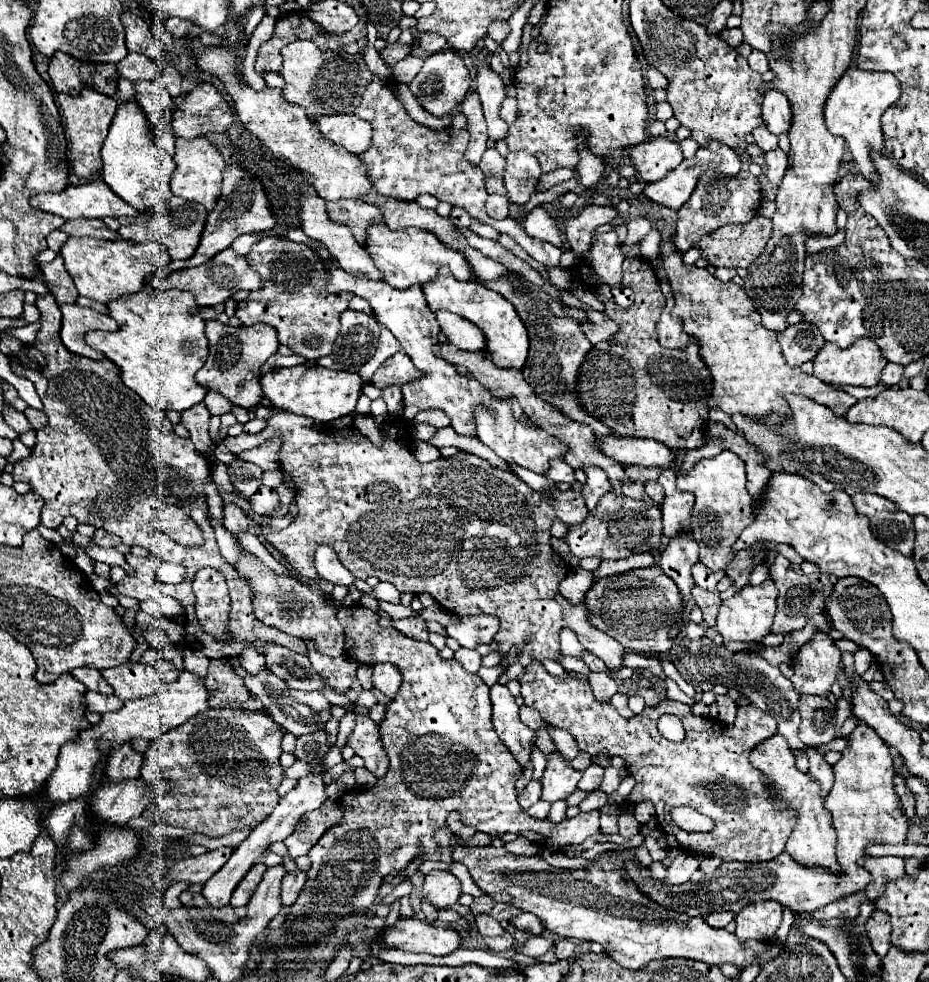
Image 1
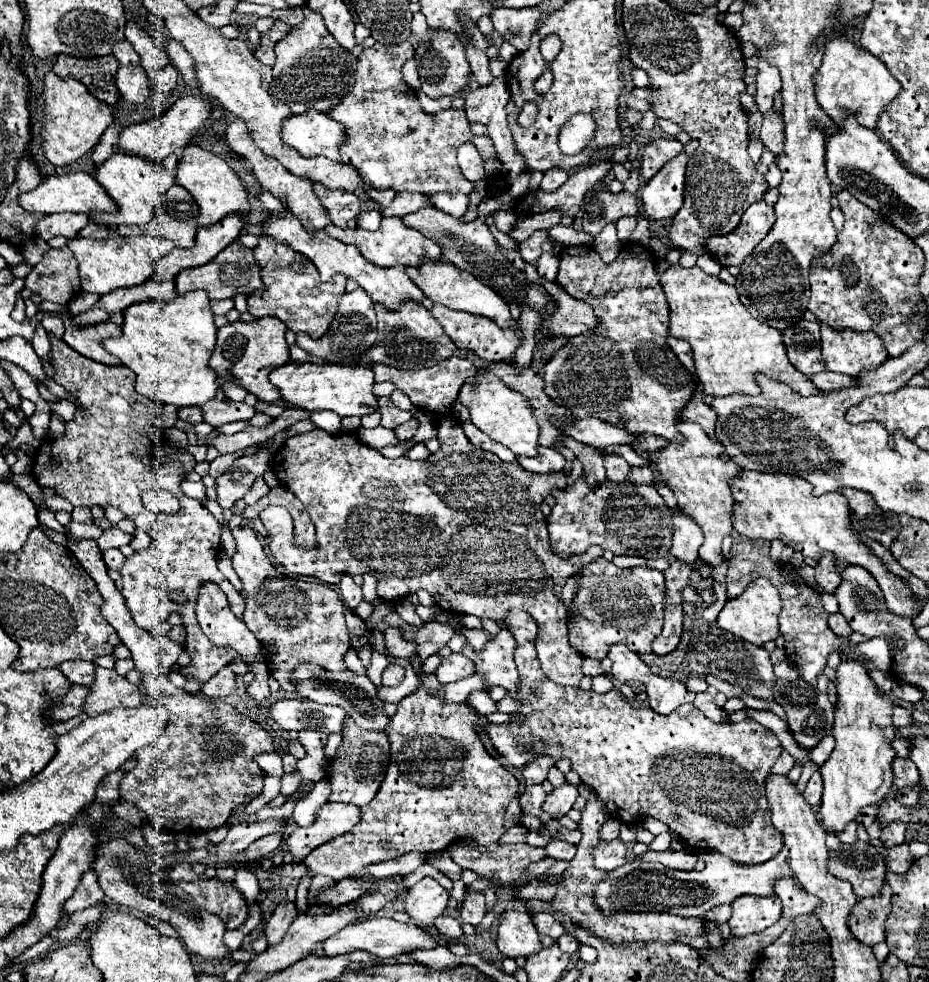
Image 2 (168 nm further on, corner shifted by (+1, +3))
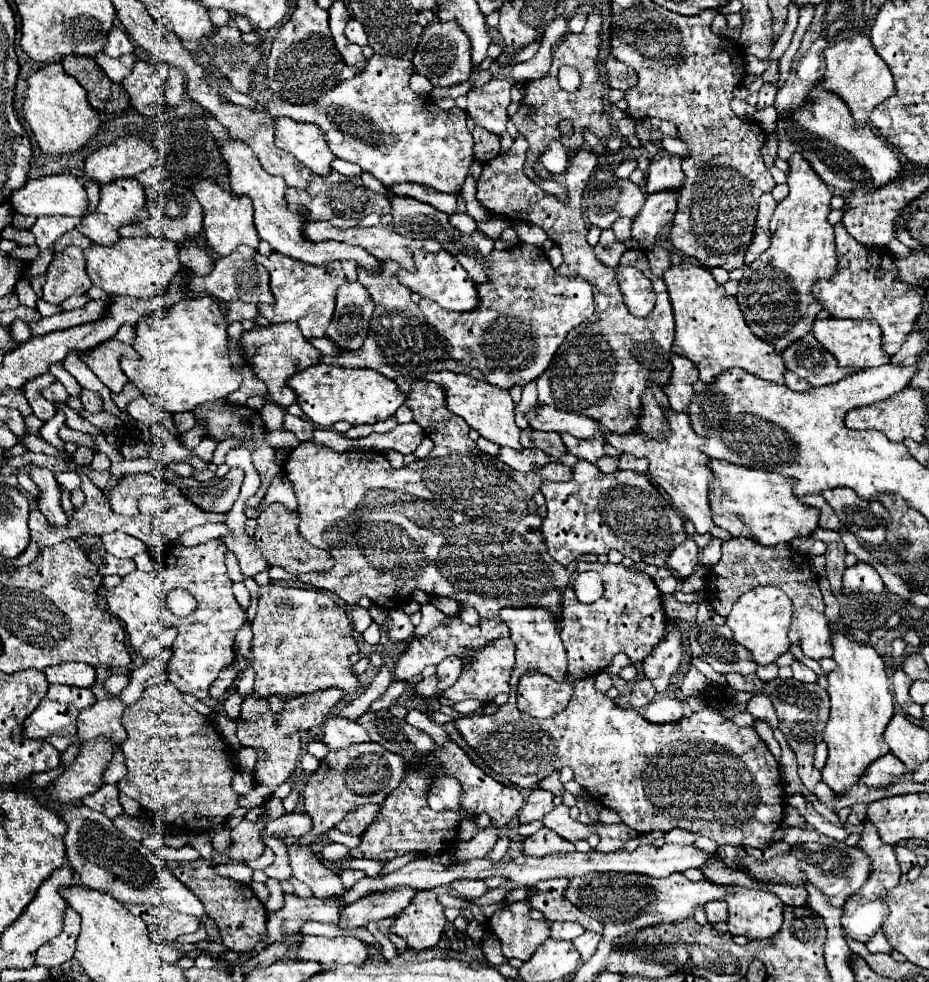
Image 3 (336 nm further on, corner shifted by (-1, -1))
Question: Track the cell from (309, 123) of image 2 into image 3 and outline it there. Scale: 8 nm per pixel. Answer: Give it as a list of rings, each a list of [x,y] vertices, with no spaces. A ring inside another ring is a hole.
[[[275,119],[275,145],[279,149],[295,155],[305,167],[309,167],[315,175],[325,177],[331,171],[331,161],[335,155],[323,141],[323,133],[319,133],[317,125],[305,125],[297,121]]]

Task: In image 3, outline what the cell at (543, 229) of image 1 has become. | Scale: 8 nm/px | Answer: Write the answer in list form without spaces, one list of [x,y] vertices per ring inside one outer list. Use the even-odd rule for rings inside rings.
[[[517,243],[503,251],[493,251],[485,265],[485,293],[479,291],[479,303],[475,309],[457,313],[439,307],[431,299],[421,299],[419,307],[425,313],[427,321],[449,341],[449,345],[453,347],[451,357],[457,363],[469,369],[479,369],[483,373],[483,379],[499,389],[511,389],[515,385],[525,387],[549,367],[555,351],[559,349],[567,333],[595,313],[593,289],[581,275],[557,275],[543,249],[527,243]]]

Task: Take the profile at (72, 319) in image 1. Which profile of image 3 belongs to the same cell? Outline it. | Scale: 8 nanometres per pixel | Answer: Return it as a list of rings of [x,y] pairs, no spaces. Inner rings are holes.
[[[111,339],[91,349],[85,357],[85,363],[101,379],[101,383],[111,389],[111,393],[119,393],[129,381],[119,365],[123,357],[139,359],[139,353],[131,345],[123,345],[121,341]]]

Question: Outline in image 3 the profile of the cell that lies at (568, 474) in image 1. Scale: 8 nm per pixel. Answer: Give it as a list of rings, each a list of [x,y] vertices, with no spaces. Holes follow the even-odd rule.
[[[501,447],[499,449],[499,455],[497,455],[499,461],[507,463],[509,467],[517,469],[517,471],[531,471],[531,469],[537,469],[539,465],[547,465],[551,461],[549,455],[545,455],[541,449],[523,449],[523,451],[515,451],[515,449],[507,449],[507,447]]]

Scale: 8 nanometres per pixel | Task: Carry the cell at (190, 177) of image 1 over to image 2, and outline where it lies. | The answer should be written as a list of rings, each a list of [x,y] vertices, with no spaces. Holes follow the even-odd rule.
[[[187,145],[181,153],[179,165],[177,165],[177,183],[181,187],[185,187],[193,199],[199,205],[199,225],[213,225],[219,221],[219,217],[225,217],[229,213],[241,211],[247,213],[249,211],[249,203],[247,203],[247,191],[241,183],[241,179],[237,177],[237,173],[227,165],[227,161],[219,159],[217,155],[201,149],[199,145]]]

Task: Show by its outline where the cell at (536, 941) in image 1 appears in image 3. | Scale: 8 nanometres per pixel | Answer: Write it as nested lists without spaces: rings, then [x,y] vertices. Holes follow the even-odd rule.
[[[521,901],[495,911],[489,919],[489,929],[501,941],[507,959],[531,959],[535,949],[551,935],[549,921],[531,919],[529,909],[529,901]]]

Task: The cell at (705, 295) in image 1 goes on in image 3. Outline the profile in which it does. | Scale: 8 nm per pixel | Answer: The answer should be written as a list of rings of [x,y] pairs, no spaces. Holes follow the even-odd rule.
[[[685,259],[679,265],[671,265],[663,273],[663,279],[675,315],[673,353],[693,361],[699,369],[701,381],[711,383],[719,373],[731,367],[739,367],[765,381],[773,381],[779,385],[783,383],[783,373],[787,371],[787,367],[783,365],[781,355],[775,353],[773,345],[767,345],[751,333],[735,297],[723,295],[721,285],[715,283],[713,275],[701,263]]]

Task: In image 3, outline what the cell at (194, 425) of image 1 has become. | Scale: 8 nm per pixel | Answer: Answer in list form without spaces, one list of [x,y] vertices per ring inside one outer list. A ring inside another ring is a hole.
[[[185,411],[185,413],[175,413],[175,415],[173,415],[173,421],[175,421],[177,435],[181,435],[181,433],[185,433],[185,431],[189,431],[189,429],[195,427],[195,417],[193,417],[189,411]]]

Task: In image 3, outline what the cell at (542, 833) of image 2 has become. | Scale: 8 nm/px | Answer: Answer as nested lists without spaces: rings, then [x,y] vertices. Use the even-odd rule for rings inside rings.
[[[545,827],[523,841],[525,855],[545,857],[553,853],[573,853],[573,851],[575,851],[575,845],[571,841],[563,841],[561,837],[555,837],[555,833],[551,833],[551,829],[545,829]]]

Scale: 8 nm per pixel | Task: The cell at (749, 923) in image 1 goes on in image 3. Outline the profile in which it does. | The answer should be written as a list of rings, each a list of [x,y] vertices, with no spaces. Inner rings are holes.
[[[733,885],[725,895],[729,909],[727,925],[731,935],[743,935],[751,941],[773,937],[783,923],[783,903],[775,893],[745,889]]]

